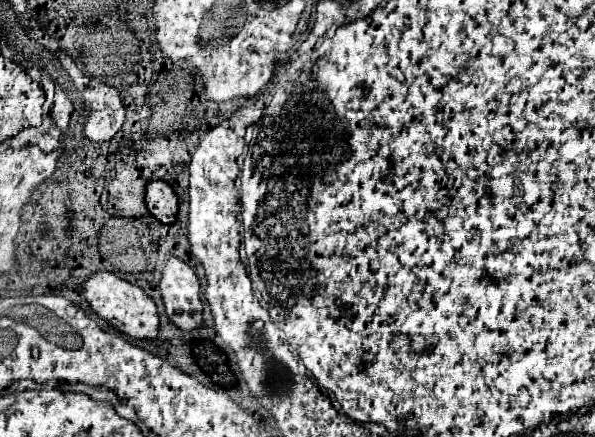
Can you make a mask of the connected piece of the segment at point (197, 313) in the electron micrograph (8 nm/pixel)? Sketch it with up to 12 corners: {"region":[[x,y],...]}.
{"region":[[170,258],[160,282],[166,314],[180,330],[204,324],[200,280]]}

